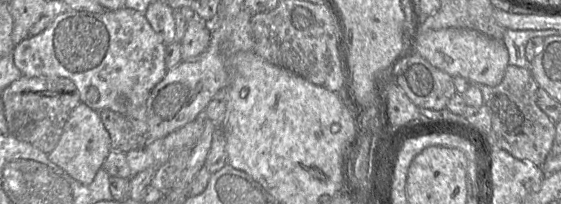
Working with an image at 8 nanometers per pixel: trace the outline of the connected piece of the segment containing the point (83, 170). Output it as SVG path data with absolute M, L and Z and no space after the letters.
M79 103L70 112L59 141L48 154L48 159L73 179L88 185L103 166L110 150L110 136L102 123L99 112L89 108L84 103Z

